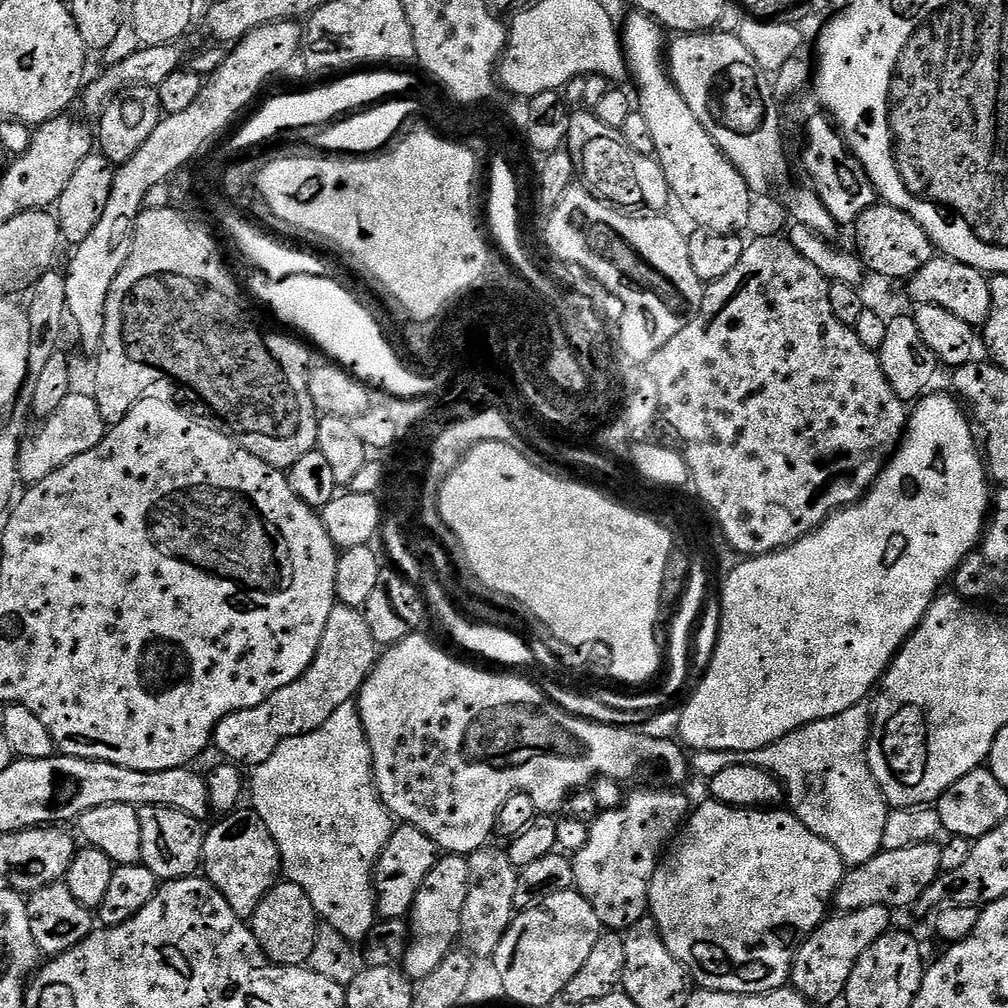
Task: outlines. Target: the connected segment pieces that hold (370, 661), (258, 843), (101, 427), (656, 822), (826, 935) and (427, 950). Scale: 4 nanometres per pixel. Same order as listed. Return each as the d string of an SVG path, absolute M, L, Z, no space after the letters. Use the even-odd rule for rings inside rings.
M336 603L334 610L330 610L330 618L326 618L326 630L322 630L322 642L318 646L318 650L314 654L314 662L310 662L310 666L303 674L294 682L290 682L290 686L282 686L282 690L274 690L274 694L270 694L270 698L266 698L266 702L262 702L253 708L247 708L241 712L234 714L226 714L226 718L222 718L218 722L218 726L212 732L212 744L216 745L223 754L226 754L228 760L237 765L245 766L249 769L258 767L262 762L266 762L266 758L270 758L270 754L274 754L274 750L278 750L278 746L282 746L282 742L286 742L286 738L298 738L302 734L310 734L314 730L318 730L318 726L322 726L322 722L326 722L330 718L330 714L334 714L334 710L338 710L338 706L346 706L353 703L359 697L360 687L364 685L364 679L370 675L372 668L378 659L378 646L374 642L374 634L370 634L370 626L366 626L366 618L363 611L358 608L351 608L342 603Z
M241 807L217 820L220 821L207 829L204 838L203 875L215 886L218 894L230 902L234 914L251 918L254 910L258 910L258 902L262 902L281 879L280 851L270 830L266 830L266 822L262 822L251 807Z
M69 394L58 406L56 412L47 417L48 420L32 437L29 435L20 446L20 480L31 486L42 482L46 474L54 474L70 458L78 458L78 454L86 454L86 450L94 450L98 442L102 442L106 431L106 421L96 405L95 395L76 396ZM29 439L29 440L28 440Z
M660 786L640 787L644 788L627 793L624 807L600 812L597 820L591 821L586 844L571 857L576 879L575 891L579 892L582 898L586 898L590 906L594 906L594 914L598 914L601 925L608 930L626 930L646 915L650 882L656 873L656 865L660 863L666 845L681 831L690 815L690 803L688 804L687 798L680 793L683 791L665 790Z
M866 906L862 910L829 915L796 951L790 977L791 987L802 993L814 1006L839 1001L846 990L850 970L854 970L858 958L862 958L862 954L866 954L866 950L870 950L878 938L890 931L893 927L892 916L893 909L883 906Z
M444 854L439 857L434 866L434 870L430 870L430 874L426 874L426 882L422 882L420 892L414 898L412 903L412 910L410 913L410 935L408 938L408 948L404 952L402 961L402 970L408 975L409 980L419 982L422 978L426 978L426 974L434 974L434 970L438 970L438 966L442 966L442 958L446 958L457 947L460 940L460 927L462 926L462 906L466 906L466 894L470 890L470 866L468 865L468 858L466 856L454 856L451 854Z

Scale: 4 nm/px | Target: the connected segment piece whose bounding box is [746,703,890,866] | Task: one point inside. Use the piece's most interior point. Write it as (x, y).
(828, 784)

